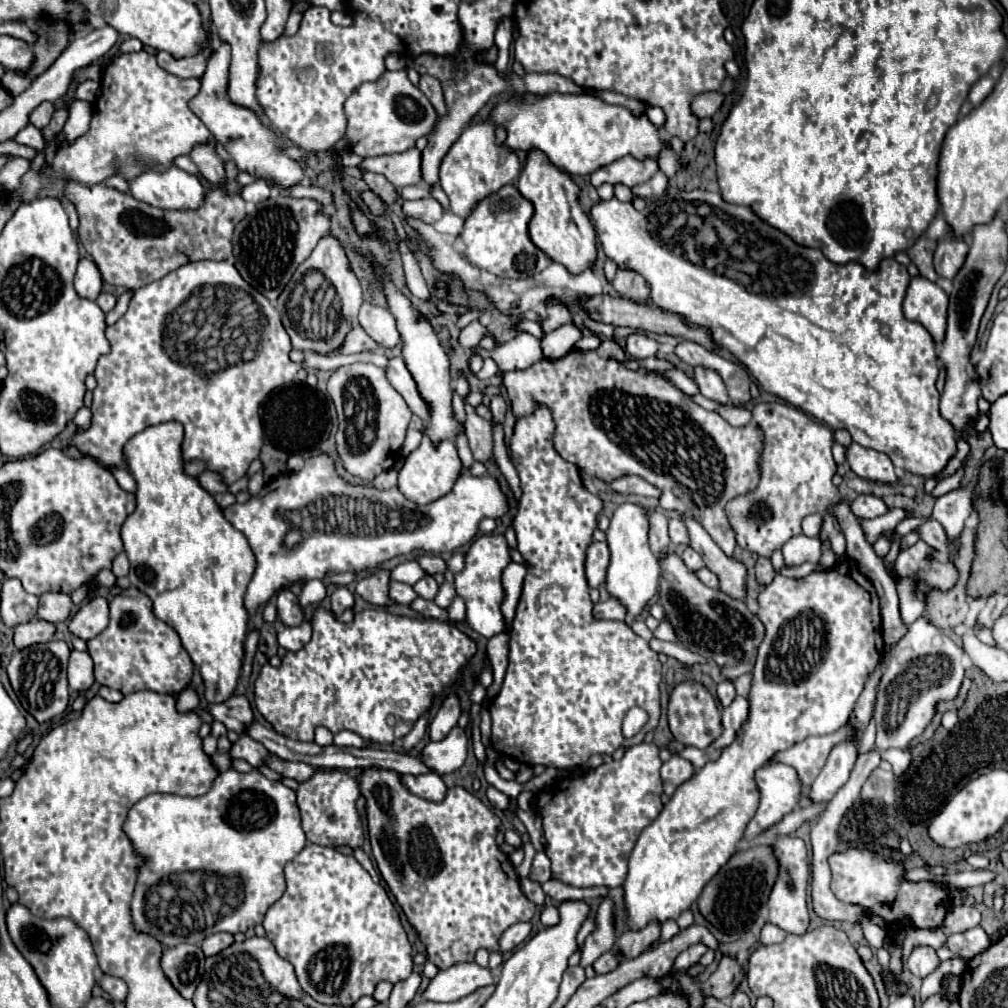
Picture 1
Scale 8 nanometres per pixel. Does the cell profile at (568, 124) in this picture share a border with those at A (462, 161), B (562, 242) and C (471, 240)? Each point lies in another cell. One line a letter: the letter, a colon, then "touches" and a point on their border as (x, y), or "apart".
A: touches (510, 148)
B: touches (549, 162)
C: apart

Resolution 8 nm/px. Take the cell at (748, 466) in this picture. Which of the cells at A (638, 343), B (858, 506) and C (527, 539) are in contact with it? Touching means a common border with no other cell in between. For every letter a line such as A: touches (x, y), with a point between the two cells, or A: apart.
A: touches (624, 351)
B: apart
C: touches (552, 435)

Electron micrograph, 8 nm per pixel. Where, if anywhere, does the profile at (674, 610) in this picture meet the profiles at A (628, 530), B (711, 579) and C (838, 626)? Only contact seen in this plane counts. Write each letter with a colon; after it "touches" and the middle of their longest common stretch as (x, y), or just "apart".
A: touches (658, 577)
B: touches (704, 583)
C: touches (762, 640)

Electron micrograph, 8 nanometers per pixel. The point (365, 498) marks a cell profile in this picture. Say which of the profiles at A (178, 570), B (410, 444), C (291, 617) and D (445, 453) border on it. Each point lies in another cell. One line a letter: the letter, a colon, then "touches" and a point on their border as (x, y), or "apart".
A: touches (250, 550)
B: apart
C: touches (282, 588)
D: touches (429, 502)

